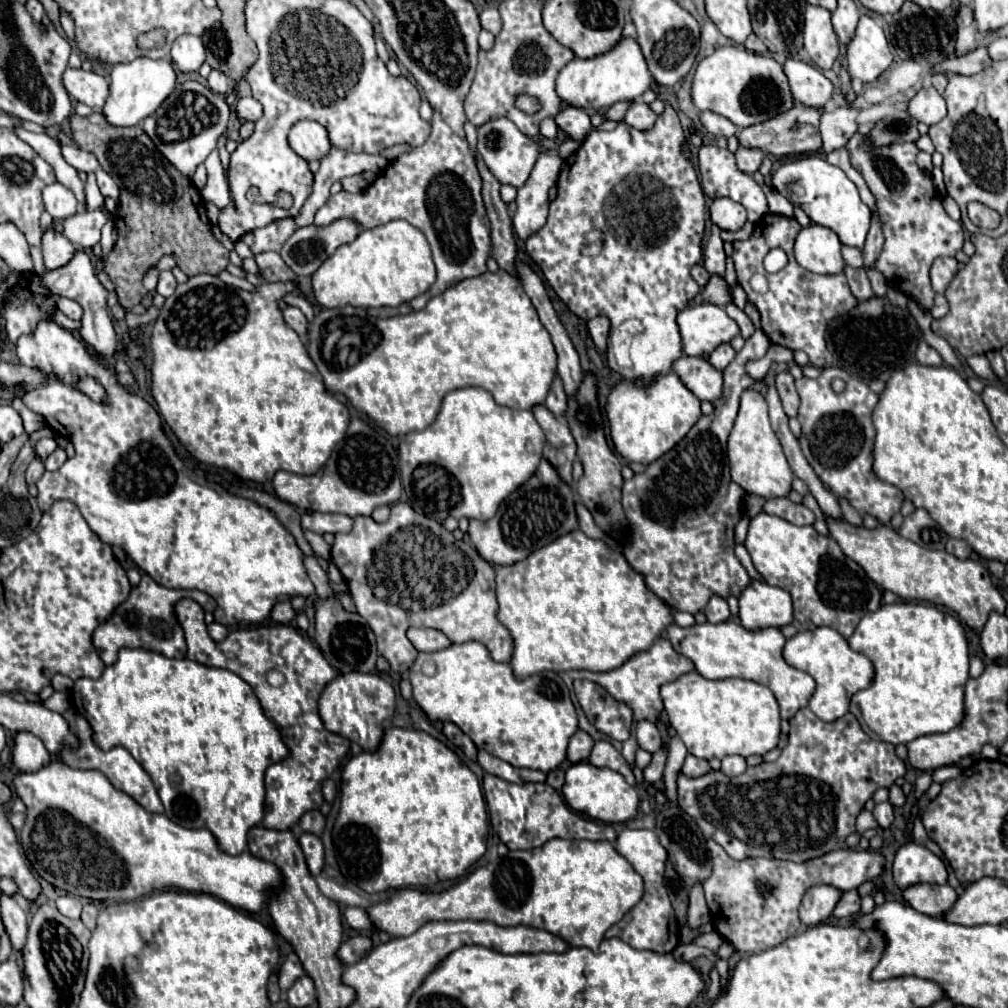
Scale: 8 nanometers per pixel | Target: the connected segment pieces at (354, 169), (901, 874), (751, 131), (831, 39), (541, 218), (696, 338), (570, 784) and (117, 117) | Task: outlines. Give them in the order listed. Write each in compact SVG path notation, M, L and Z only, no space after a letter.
M331 147L329 155L321 159L321 169L315 173L315 183L313 183L313 193L305 201L303 209L295 217L295 223L299 227L313 225L313 215L323 203L329 199L329 187L351 175L359 175L363 171L371 173L383 173L389 161L381 155L369 155L369 153L351 153L351 151L341 151L337 147Z
M905 843L893 861L893 879L899 889L907 889L915 883L947 883L945 863L935 857L927 847L917 843Z
M795 103L791 111L781 113L769 121L751 125L739 133L739 143L743 147L761 149L763 153L783 157L783 155L795 155L795 153L811 153L821 147L821 135L819 135L819 109L803 107L801 103Z
M807 4L804 11L803 48L819 69L831 69L839 55L837 35L831 27L831 11Z
M557 149L543 153L531 172L527 183L517 191L517 211L513 215L513 227L519 239L527 239L537 233L549 215L547 191L555 186L563 159Z
M711 303L685 307L677 315L677 325L681 331L683 353L697 357L709 357L717 345L739 335L737 323L725 309Z
M587 761L569 765L565 771L565 785L561 789L567 805L579 813L589 815L591 819L603 823L625 823L637 815L639 797L637 791L625 783L625 779L617 771L607 771L593 767Z
M139 57L131 63L115 65L109 75L109 97L101 113L113 127L133 127L141 123L147 115L155 113L155 109L163 103L163 99L167 99L167 95L175 87L175 77L177 75L173 63L165 59L153 61L149 57Z

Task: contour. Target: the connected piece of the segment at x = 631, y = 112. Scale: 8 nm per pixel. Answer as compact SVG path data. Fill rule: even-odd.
M641 99L631 101L631 105L625 113L625 123L635 129L651 129L655 119L657 119L657 115L653 113L653 109L647 103L643 103Z

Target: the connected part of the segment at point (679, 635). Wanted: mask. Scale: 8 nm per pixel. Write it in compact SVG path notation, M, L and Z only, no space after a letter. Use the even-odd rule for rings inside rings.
M705 621L701 625L695 623L691 627L679 627L677 623L671 623L667 627L667 639L671 641L673 649L685 655L687 659L691 659L695 665L695 671L707 679L741 677L741 679L751 679L769 687L779 703L781 719L793 717L797 709L807 705L811 693L815 691L815 681L809 673L785 663L781 655L785 637L775 627L751 631L737 621L723 621L723 623Z

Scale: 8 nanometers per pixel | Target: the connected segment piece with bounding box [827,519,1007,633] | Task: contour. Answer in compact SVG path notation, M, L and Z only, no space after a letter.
M827 519L831 539L839 543L843 553L859 563L865 573L883 589L893 591L905 601L929 601L933 605L945 605L955 611L963 623L975 633L981 633L991 611L1005 613L1007 603L991 581L989 571L971 559L957 559L947 551L923 549L909 539L903 539L893 527L879 525L875 529L853 527L847 521Z

